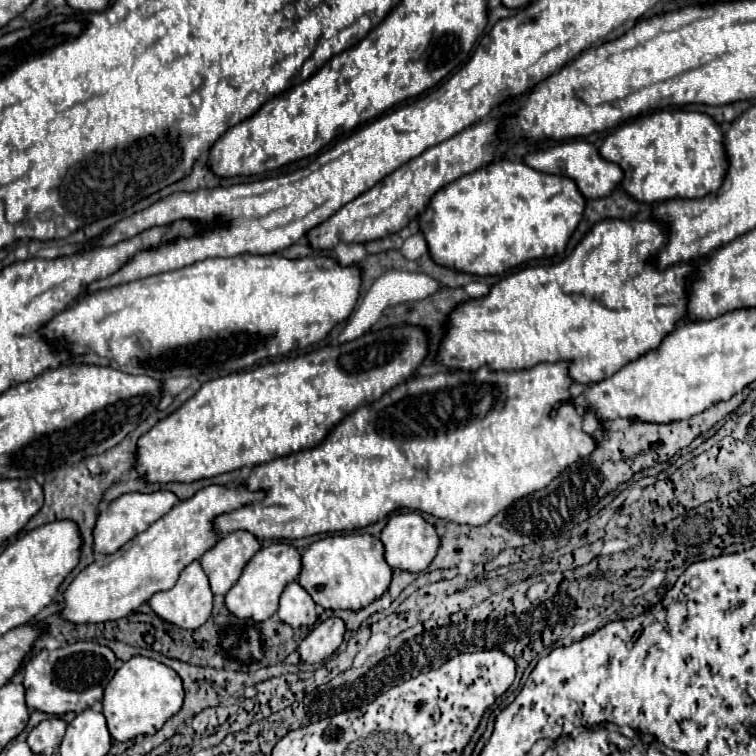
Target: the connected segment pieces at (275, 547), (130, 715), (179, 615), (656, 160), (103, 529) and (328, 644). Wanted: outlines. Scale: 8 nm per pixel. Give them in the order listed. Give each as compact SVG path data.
M275 542L271 546L265 546L251 558L251 562L241 572L237 584L227 592L225 604L239 618L253 618L255 622L263 622L277 612L283 588L289 582L297 580L299 572L301 572L301 554L295 546L285 542Z
M133 656L129 662L125 662L107 684L103 696L103 714L107 718L109 734L119 742L133 740L139 734L155 734L173 714L179 712L181 706L183 686L179 674L169 666L145 656Z
M195 560L191 562L179 576L177 584L169 590L157 592L155 596L151 596L149 606L167 622L181 626L181 628L199 628L201 624L207 622L207 618L211 616L211 608L213 608L213 594L209 588L209 580L201 568L201 564Z
M659 110L635 118L609 134L599 148L601 156L623 168L623 188L637 202L673 198L703 198L717 192L727 174L721 126L703 112Z
M157 490L157 492L151 492L151 494L129 492L129 494L119 496L105 510L99 512L99 518L97 518L97 524L95 524L95 530L93 530L95 552L99 552L99 554L117 552L123 544L133 540L137 534L147 530L155 520L159 520L163 514L167 514L175 506L175 502L177 502L177 496L169 490Z
M329 618L325 622L321 622L297 646L301 662L305 662L305 664L323 662L341 646L343 634L345 634L345 624L339 618Z

